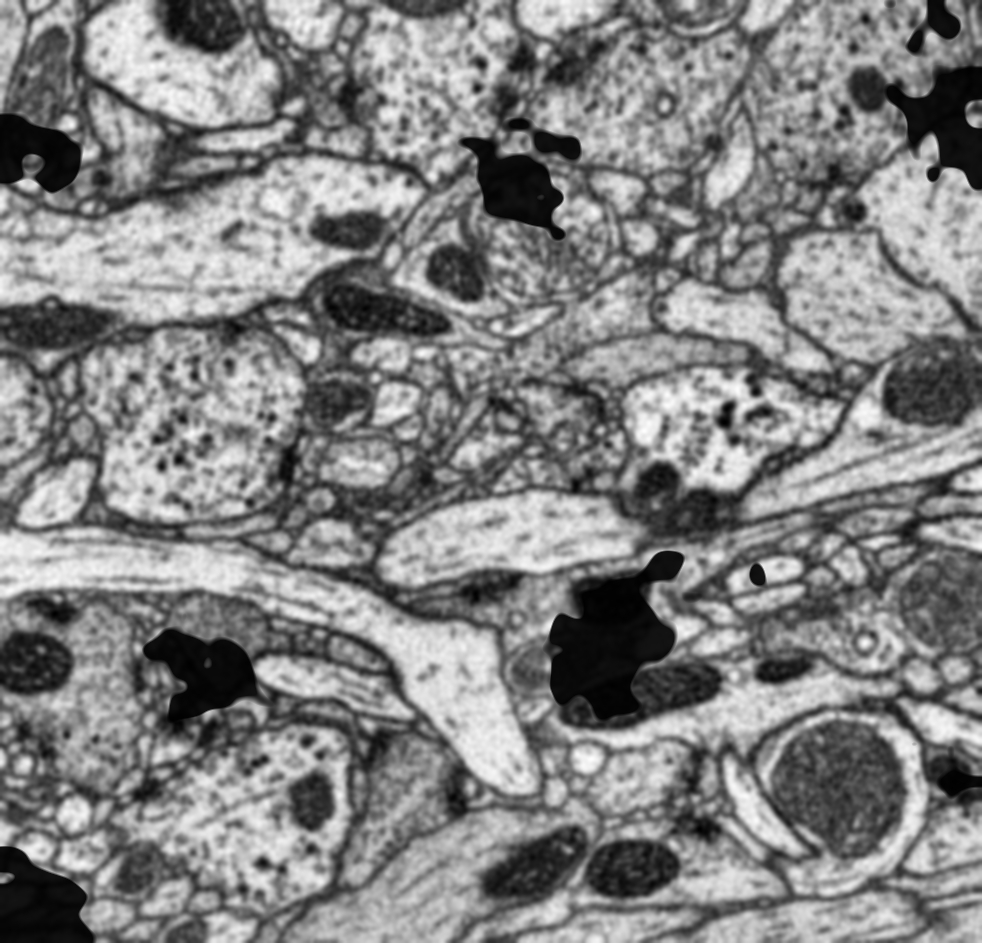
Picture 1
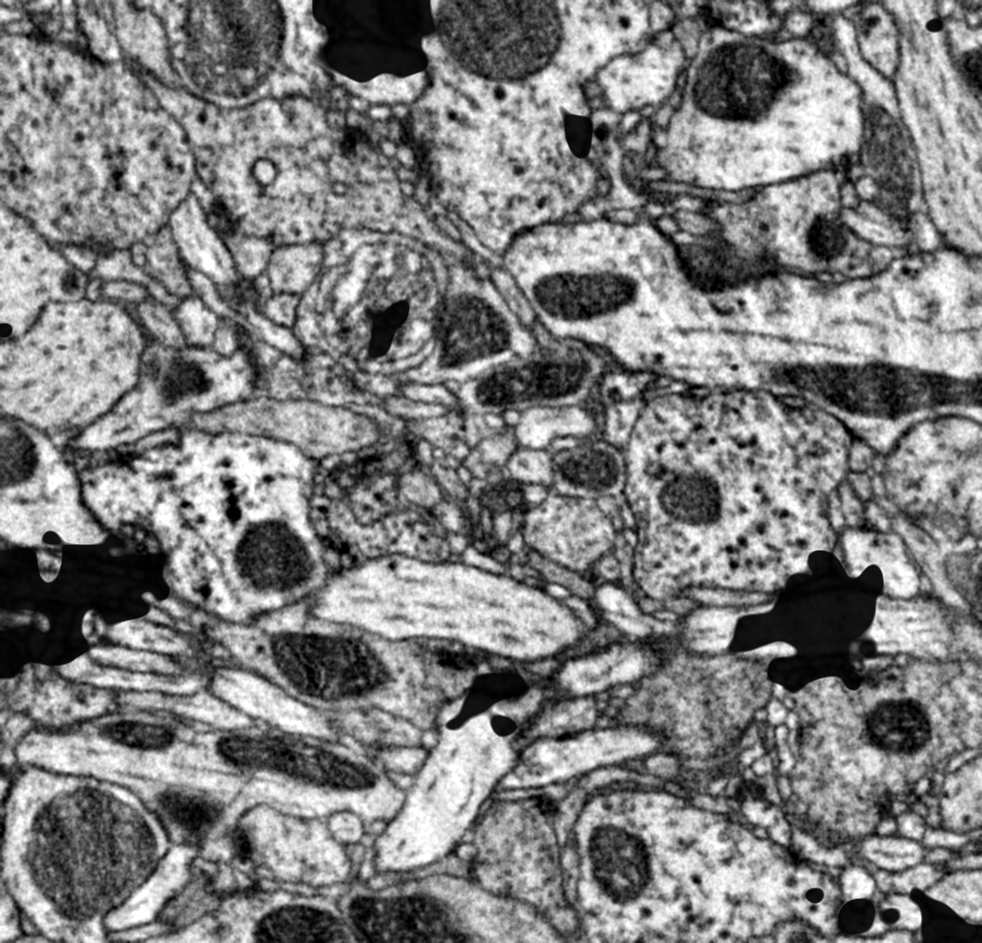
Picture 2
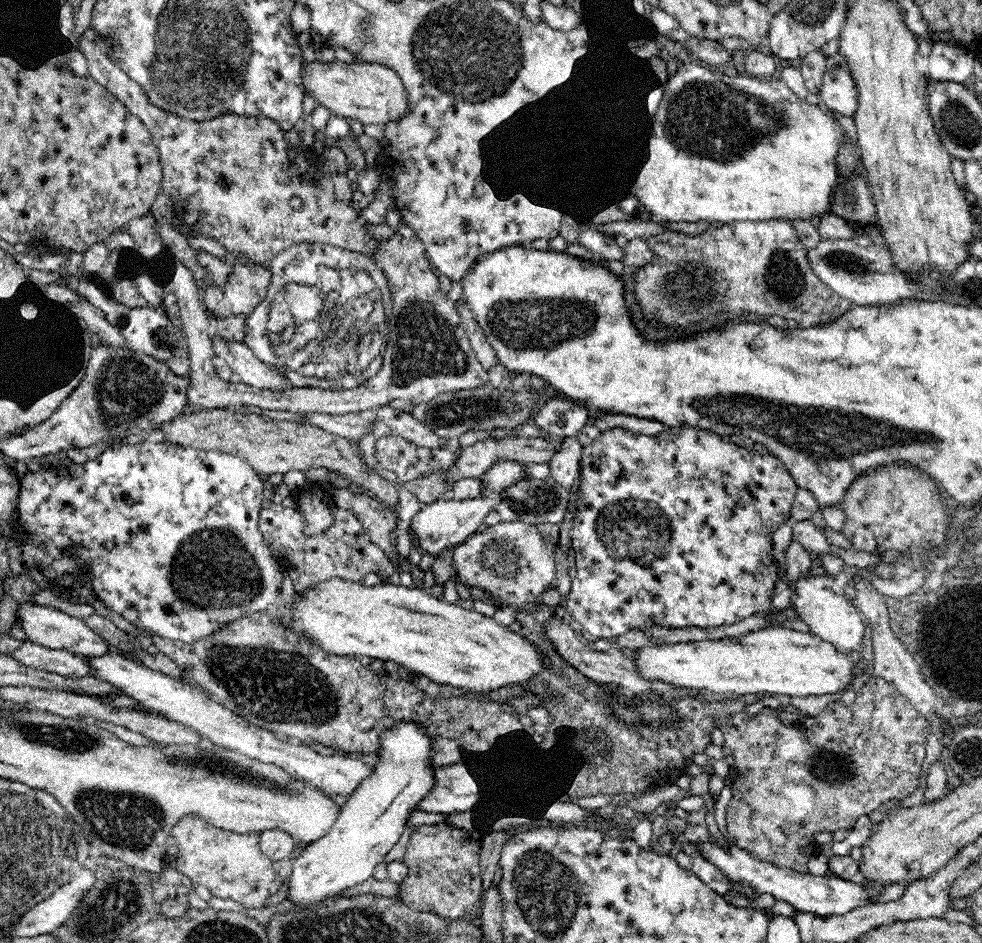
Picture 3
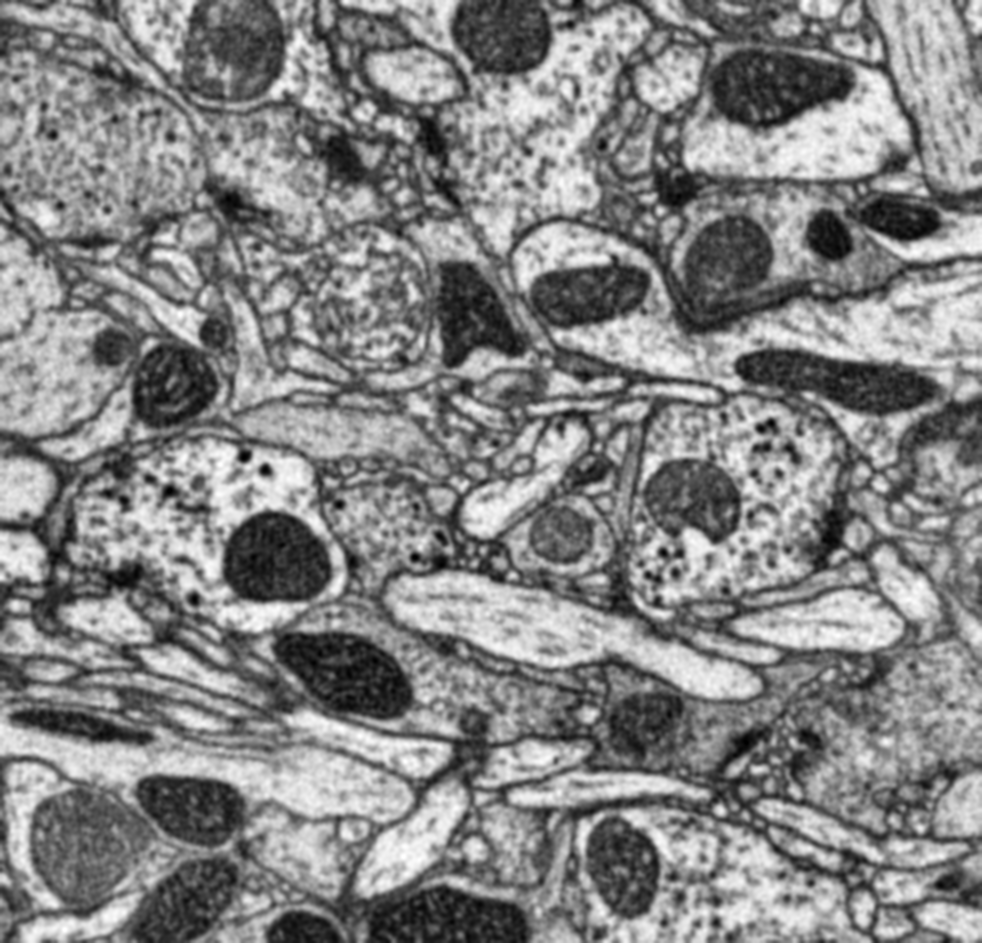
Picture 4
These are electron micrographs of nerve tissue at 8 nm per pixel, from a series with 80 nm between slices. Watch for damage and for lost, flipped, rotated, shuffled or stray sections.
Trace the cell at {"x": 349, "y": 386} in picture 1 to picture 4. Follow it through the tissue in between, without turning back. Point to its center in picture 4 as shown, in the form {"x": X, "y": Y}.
{"x": 595, "y": 476}

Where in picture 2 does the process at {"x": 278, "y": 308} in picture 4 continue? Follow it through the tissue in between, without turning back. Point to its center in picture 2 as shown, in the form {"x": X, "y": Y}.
{"x": 292, "y": 270}

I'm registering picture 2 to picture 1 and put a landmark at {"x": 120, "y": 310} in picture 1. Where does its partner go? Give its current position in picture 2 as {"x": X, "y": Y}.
{"x": 807, "y": 375}

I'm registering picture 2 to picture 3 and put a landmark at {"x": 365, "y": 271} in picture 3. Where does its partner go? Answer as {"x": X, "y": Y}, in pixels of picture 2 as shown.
{"x": 409, "y": 252}

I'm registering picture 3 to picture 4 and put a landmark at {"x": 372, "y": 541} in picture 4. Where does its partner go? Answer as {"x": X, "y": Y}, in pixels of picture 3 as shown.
{"x": 313, "y": 558}

